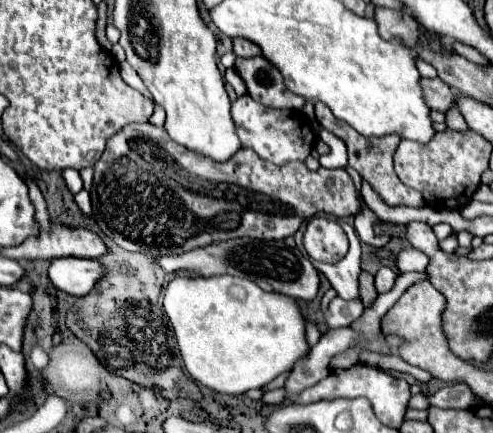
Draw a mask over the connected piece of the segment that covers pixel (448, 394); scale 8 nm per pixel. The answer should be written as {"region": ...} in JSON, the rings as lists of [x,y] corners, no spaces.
{"region":[[[459,382],[453,386],[445,386],[435,394],[427,394],[427,400],[431,406],[439,408],[471,408],[477,402],[477,396],[467,384]]]}

